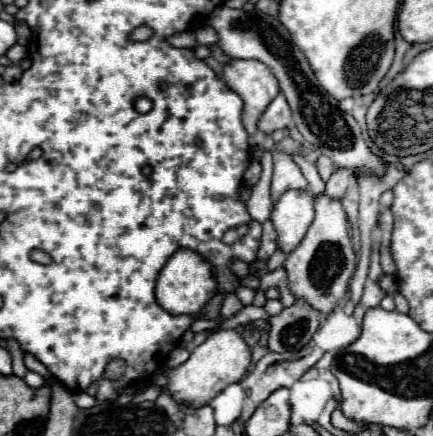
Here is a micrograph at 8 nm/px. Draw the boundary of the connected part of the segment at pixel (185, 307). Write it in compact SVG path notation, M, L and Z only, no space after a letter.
M190 248L176 250L156 280L156 302L174 316L186 314L198 318L200 312L208 306L208 302L216 294L218 294L218 280L216 280L214 266Z

